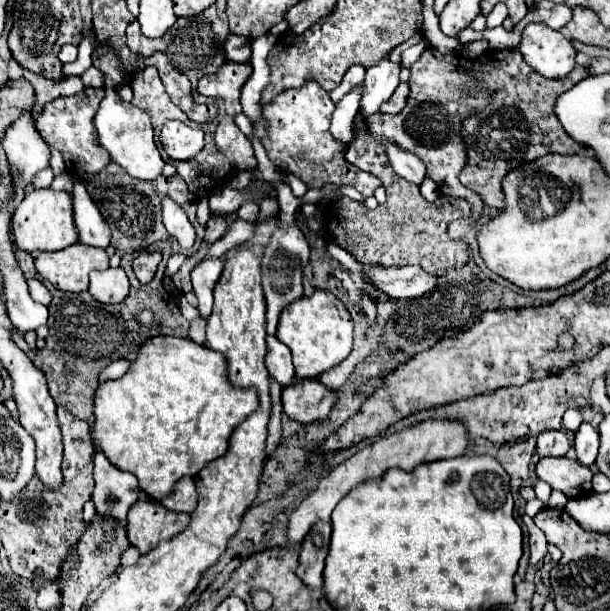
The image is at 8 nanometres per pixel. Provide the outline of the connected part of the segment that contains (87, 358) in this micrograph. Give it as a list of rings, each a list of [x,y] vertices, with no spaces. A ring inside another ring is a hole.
[[[162,243],[158,247],[162,251],[162,263],[158,265],[158,271],[154,279],[146,285],[140,285],[132,271],[132,295],[126,301],[118,305],[102,305],[98,303],[88,291],[82,293],[64,293],[54,287],[52,289],[52,303],[48,305],[50,309],[50,319],[48,319],[48,337],[46,337],[46,347],[42,351],[36,351],[34,355],[34,365],[44,371],[50,395],[56,401],[56,405],[66,407],[74,417],[90,421],[94,417],[94,391],[98,387],[98,373],[110,365],[112,361],[118,359],[128,359],[130,363],[136,359],[138,347],[154,337],[154,335],[174,335],[174,337],[186,337],[188,335],[188,321],[180,313],[178,303],[166,293],[162,287],[162,275],[166,269],[166,261],[172,255],[170,245]],[[140,309],[152,309],[156,315],[162,319],[164,327],[142,327],[136,321],[136,313]],[[68,363],[74,365],[74,373],[68,371]]]

